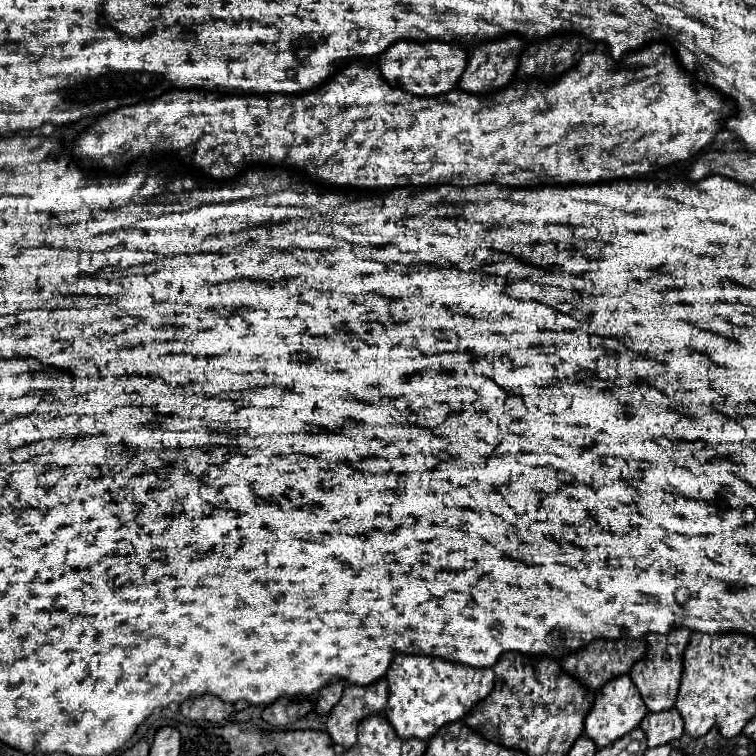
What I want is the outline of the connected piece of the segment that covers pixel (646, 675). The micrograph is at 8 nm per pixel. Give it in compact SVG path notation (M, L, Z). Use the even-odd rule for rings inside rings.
M675 628L669 634L649 634L647 636L647 654L643 660L635 662L629 676L637 684L649 712L661 712L675 706L675 698L679 692L681 672L683 672L683 652L689 644L691 630L689 628Z

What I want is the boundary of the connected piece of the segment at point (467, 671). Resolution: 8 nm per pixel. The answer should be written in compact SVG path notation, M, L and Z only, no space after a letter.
M397 654L387 670L387 682L389 702L385 716L399 738L429 740L441 726L469 714L469 710L493 690L493 669L471 668L431 656Z

